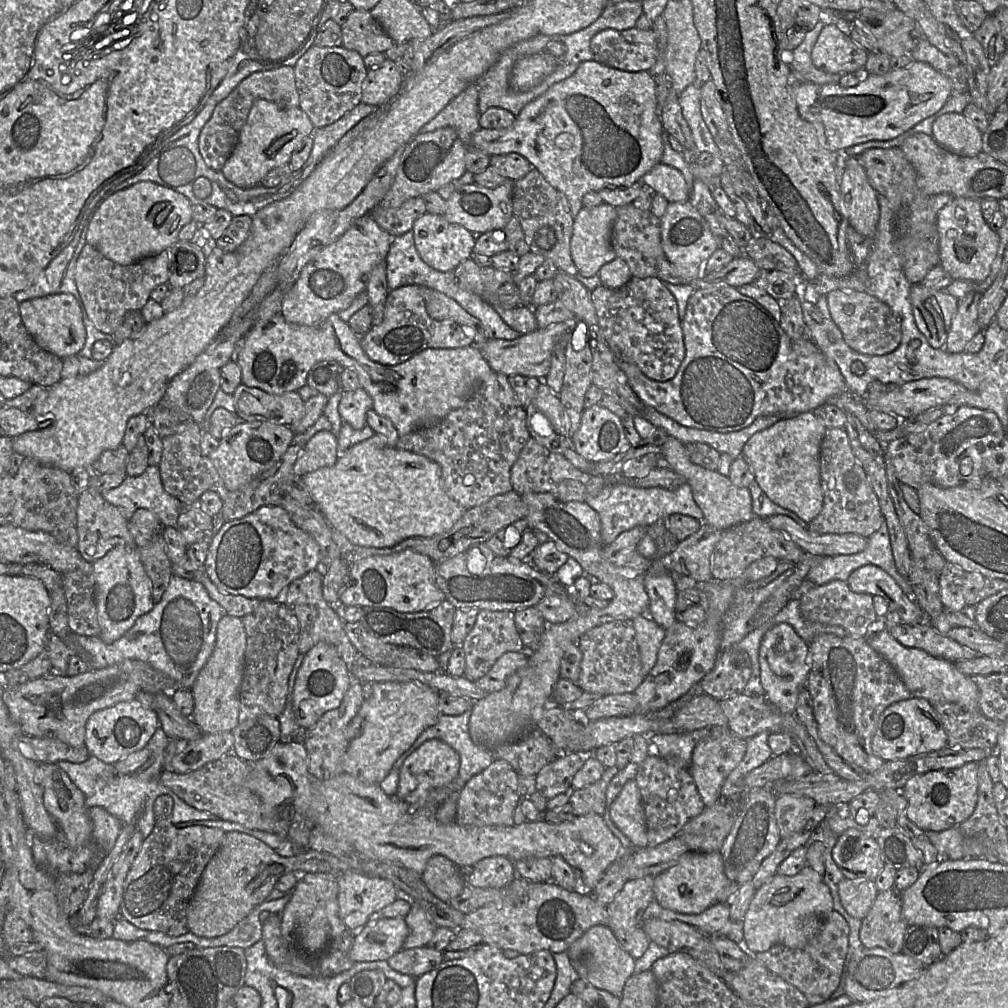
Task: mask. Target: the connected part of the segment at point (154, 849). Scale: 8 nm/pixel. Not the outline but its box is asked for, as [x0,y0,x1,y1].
[120,795,226,937]

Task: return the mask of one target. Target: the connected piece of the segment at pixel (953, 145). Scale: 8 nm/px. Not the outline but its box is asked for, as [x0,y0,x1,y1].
[932,113,982,157]

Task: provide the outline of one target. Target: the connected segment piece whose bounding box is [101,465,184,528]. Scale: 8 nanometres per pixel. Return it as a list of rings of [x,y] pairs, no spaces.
[[[149,465],[139,476],[126,476],[116,488],[101,493],[110,504],[118,507],[126,520],[130,520],[139,508],[148,509],[159,519],[162,527],[175,527],[184,504],[177,498],[168,494],[162,485],[159,466]]]

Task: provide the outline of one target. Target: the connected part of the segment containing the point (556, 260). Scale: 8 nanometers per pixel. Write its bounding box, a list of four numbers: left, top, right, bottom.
[512,167,578,277]

